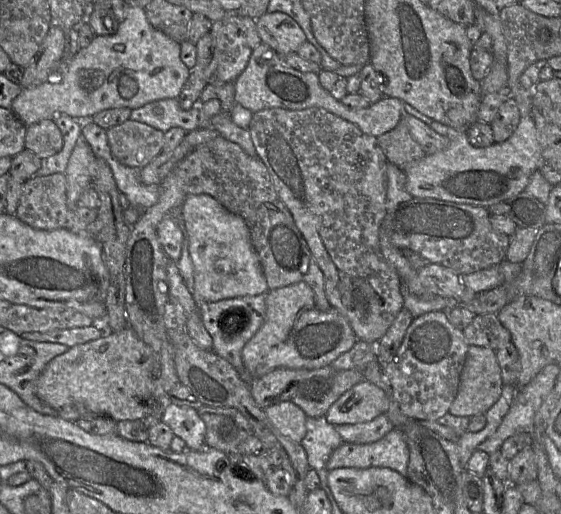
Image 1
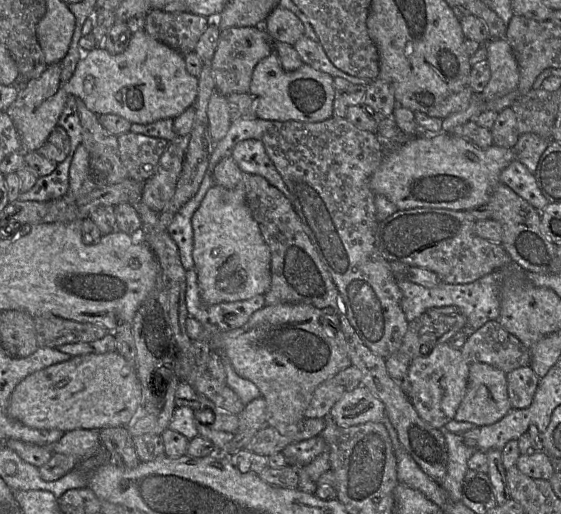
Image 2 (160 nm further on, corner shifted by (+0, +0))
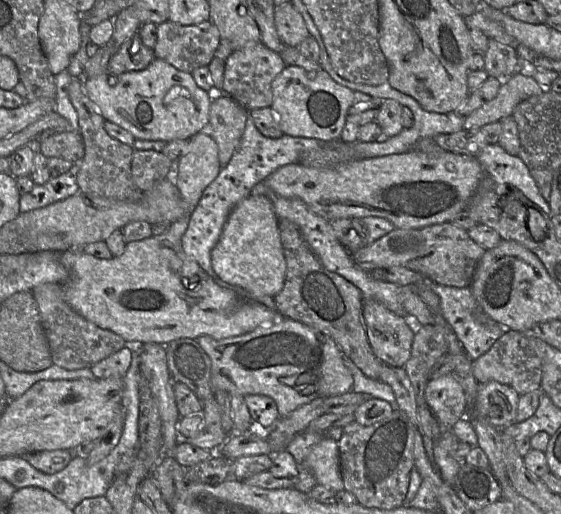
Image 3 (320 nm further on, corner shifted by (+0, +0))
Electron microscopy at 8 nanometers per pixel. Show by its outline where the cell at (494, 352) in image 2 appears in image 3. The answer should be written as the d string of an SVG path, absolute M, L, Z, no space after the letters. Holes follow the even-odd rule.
M505 329L488 352L474 360L473 374L479 384L496 381L512 387L519 395L541 389L541 360L526 333Z

